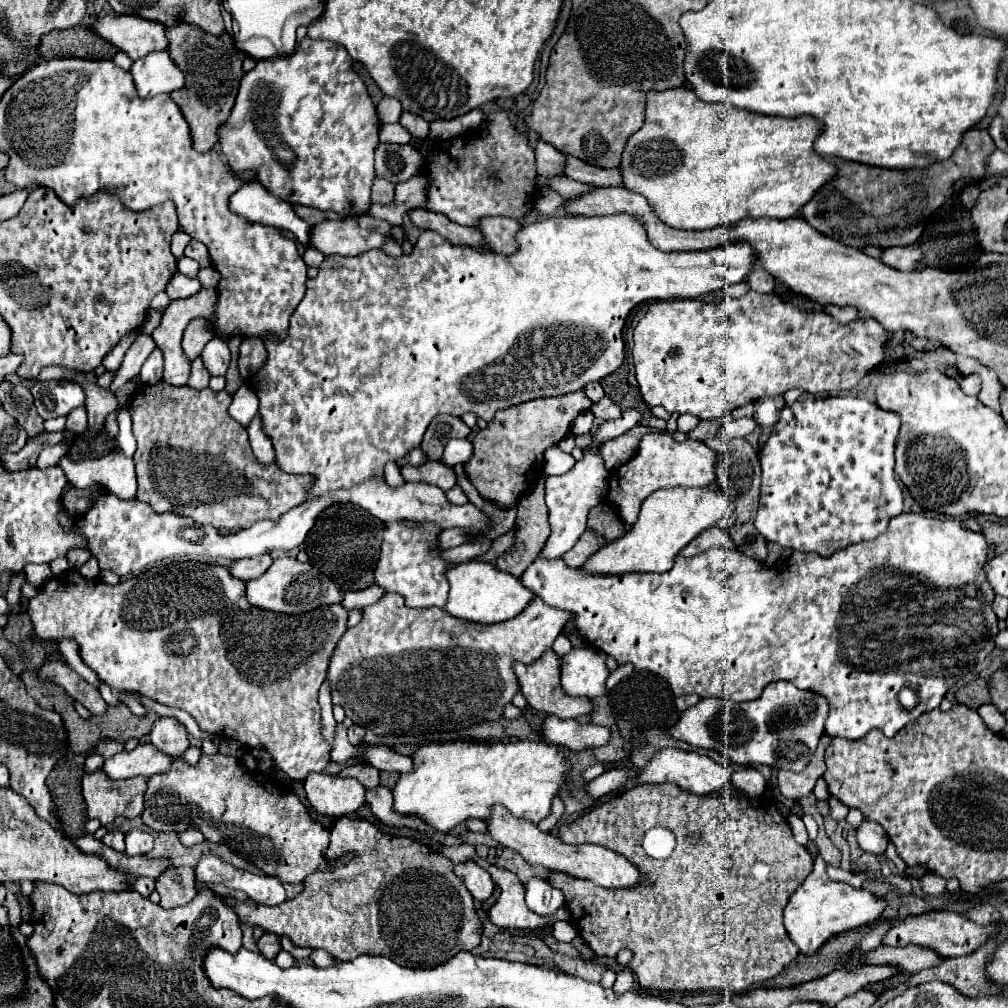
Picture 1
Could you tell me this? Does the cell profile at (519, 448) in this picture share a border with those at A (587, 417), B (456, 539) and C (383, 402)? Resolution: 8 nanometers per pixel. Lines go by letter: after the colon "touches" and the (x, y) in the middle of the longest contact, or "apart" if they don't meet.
A: touches (575, 418)
B: apart
C: touches (533, 400)

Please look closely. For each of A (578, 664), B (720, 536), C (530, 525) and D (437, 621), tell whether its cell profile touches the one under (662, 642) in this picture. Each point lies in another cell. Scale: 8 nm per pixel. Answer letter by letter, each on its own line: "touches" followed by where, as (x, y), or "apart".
A: touches (598, 649)
B: touches (705, 550)
C: touches (528, 566)
D: touches (554, 606)

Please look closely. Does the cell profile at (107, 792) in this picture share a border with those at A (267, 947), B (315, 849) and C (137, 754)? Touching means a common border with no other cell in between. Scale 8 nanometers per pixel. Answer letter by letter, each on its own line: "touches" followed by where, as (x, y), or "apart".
A: apart
B: touches (144, 798)
C: touches (123, 779)

